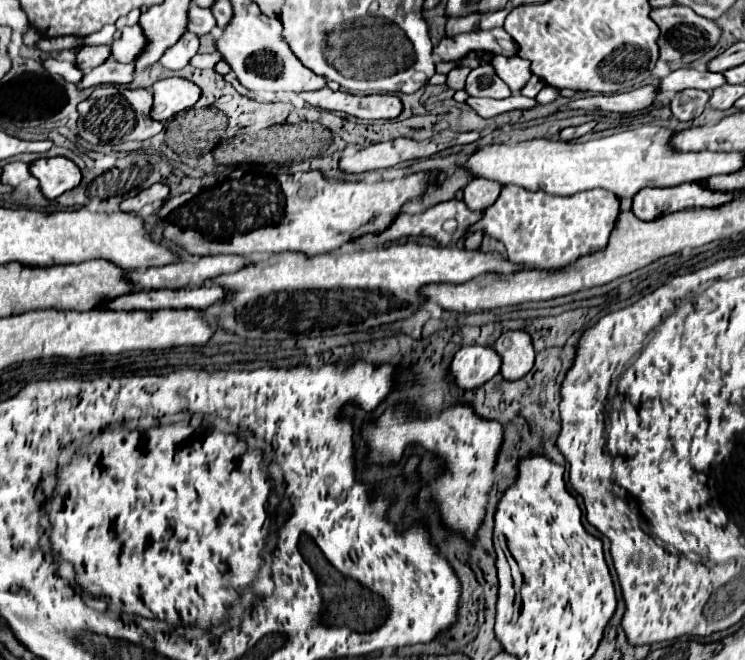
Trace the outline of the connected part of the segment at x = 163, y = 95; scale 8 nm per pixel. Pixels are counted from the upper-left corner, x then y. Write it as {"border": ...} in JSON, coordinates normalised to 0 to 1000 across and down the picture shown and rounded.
{"border":[[[223,118],[207,127],[207,164],[201,176],[223,185],[234,173],[258,164],[268,148],[268,133],[247,118]]]}

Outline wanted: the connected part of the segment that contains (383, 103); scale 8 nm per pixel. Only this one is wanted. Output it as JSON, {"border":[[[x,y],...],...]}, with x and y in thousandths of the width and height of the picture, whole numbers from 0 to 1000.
{"border":[[[440,130],[421,139],[403,139],[416,161],[435,167],[456,167],[489,182],[526,182],[540,170],[540,155],[529,142],[470,142],[470,139],[446,139]]]}

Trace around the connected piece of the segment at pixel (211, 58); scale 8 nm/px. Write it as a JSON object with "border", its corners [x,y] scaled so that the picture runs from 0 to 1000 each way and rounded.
{"border":[[[285,79],[285,82],[263,82],[255,97],[263,100],[263,103],[287,103],[290,94],[295,94],[295,91],[298,91],[298,85],[293,79]]]}

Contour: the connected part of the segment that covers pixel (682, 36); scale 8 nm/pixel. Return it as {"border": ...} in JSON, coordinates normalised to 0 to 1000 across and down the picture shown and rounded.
{"border":[[[897,9],[897,12],[881,12],[872,18],[875,30],[886,42],[886,91],[891,94],[932,94],[937,91],[948,76],[958,73],[966,61],[966,42],[961,33],[940,27],[929,12],[921,9]]]}

